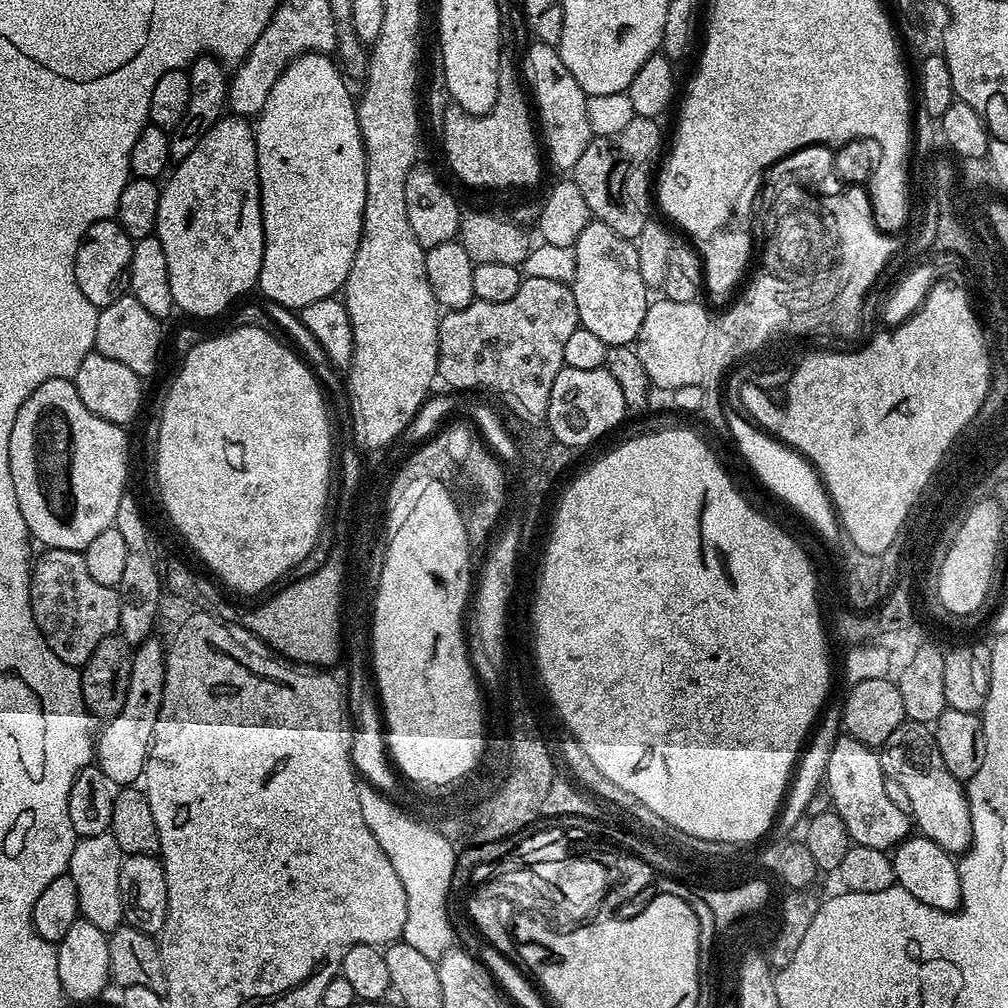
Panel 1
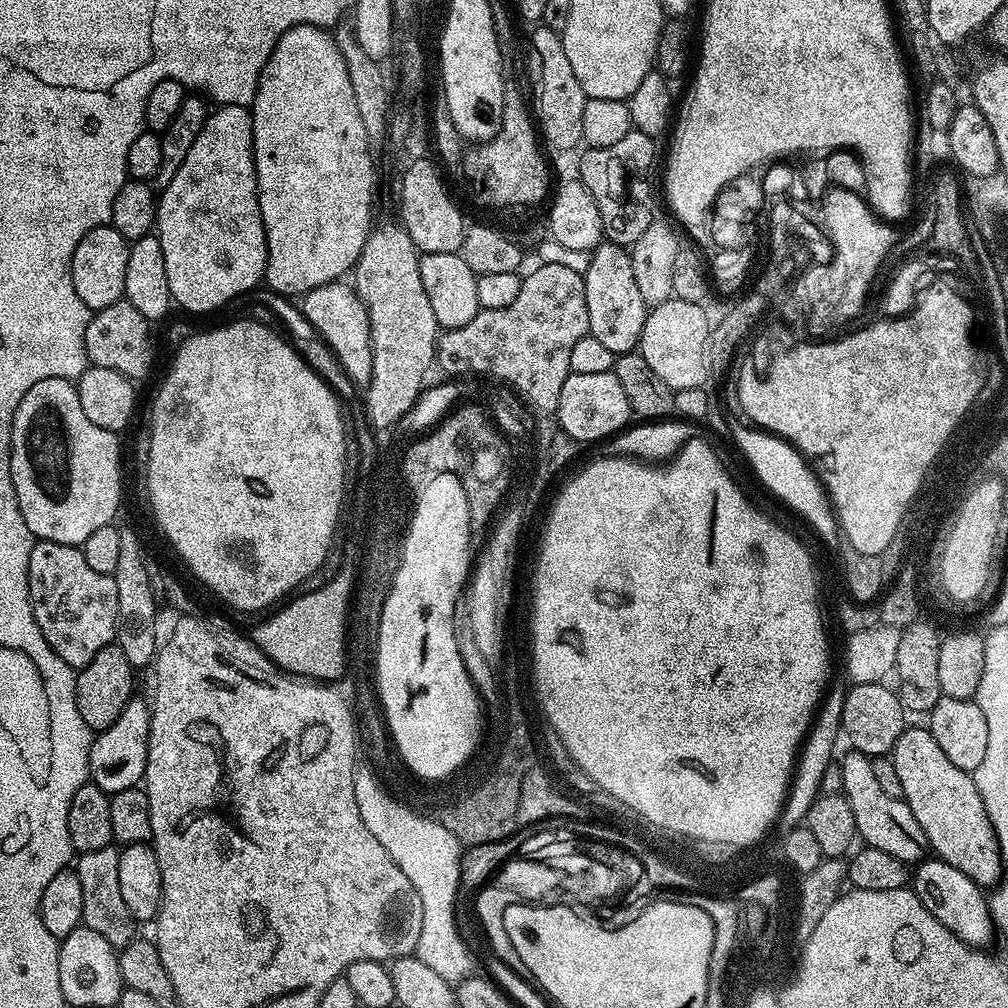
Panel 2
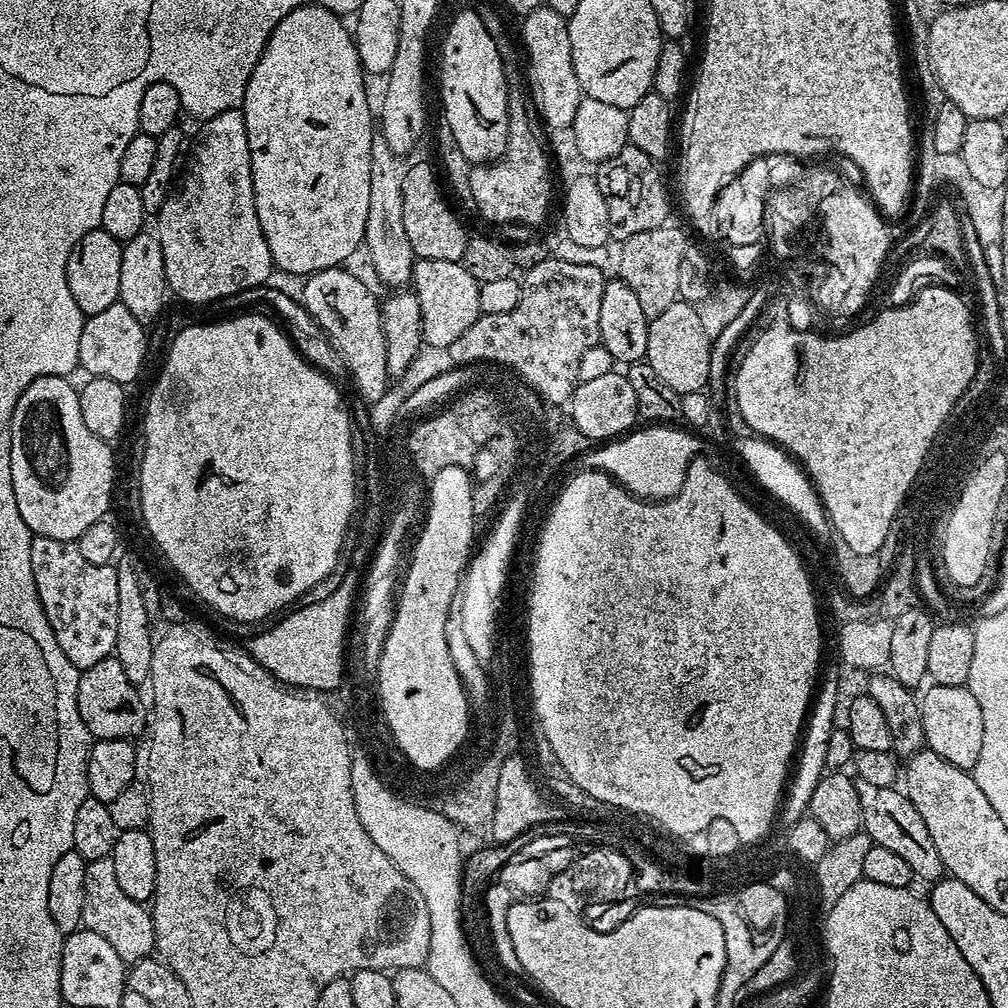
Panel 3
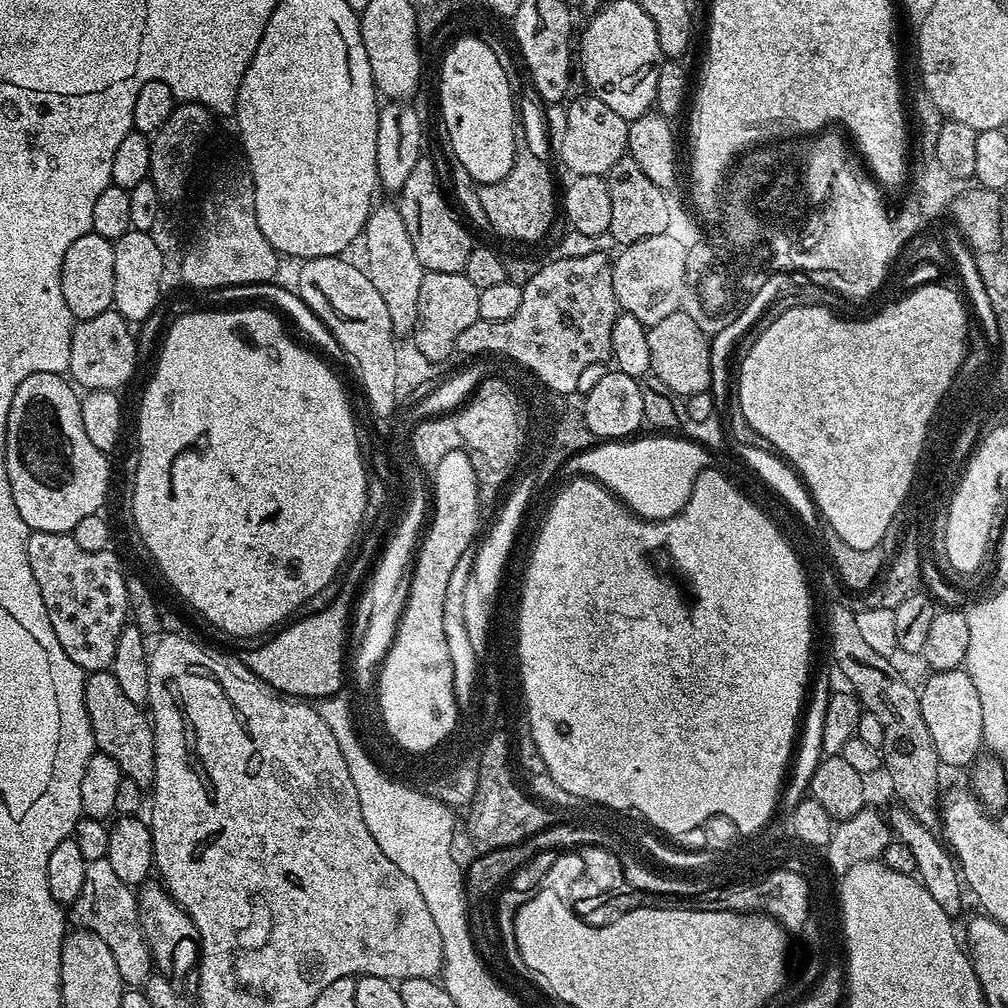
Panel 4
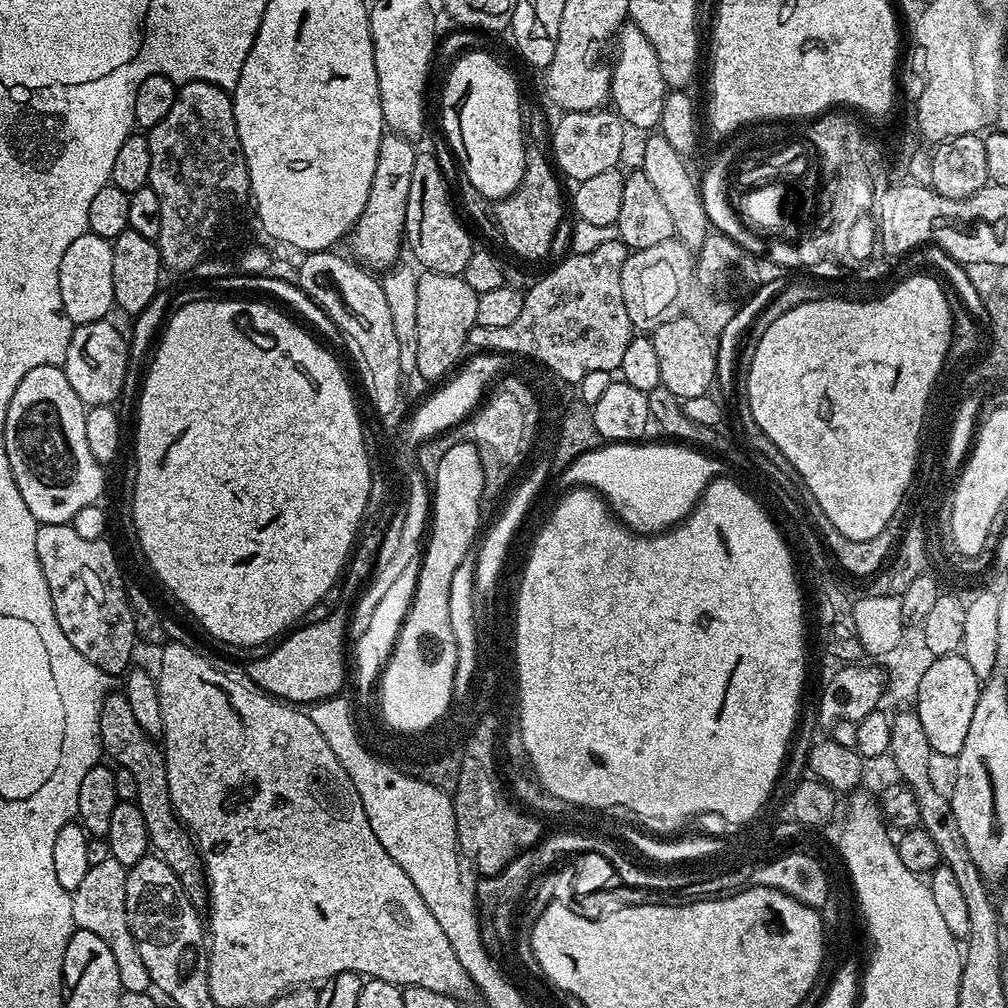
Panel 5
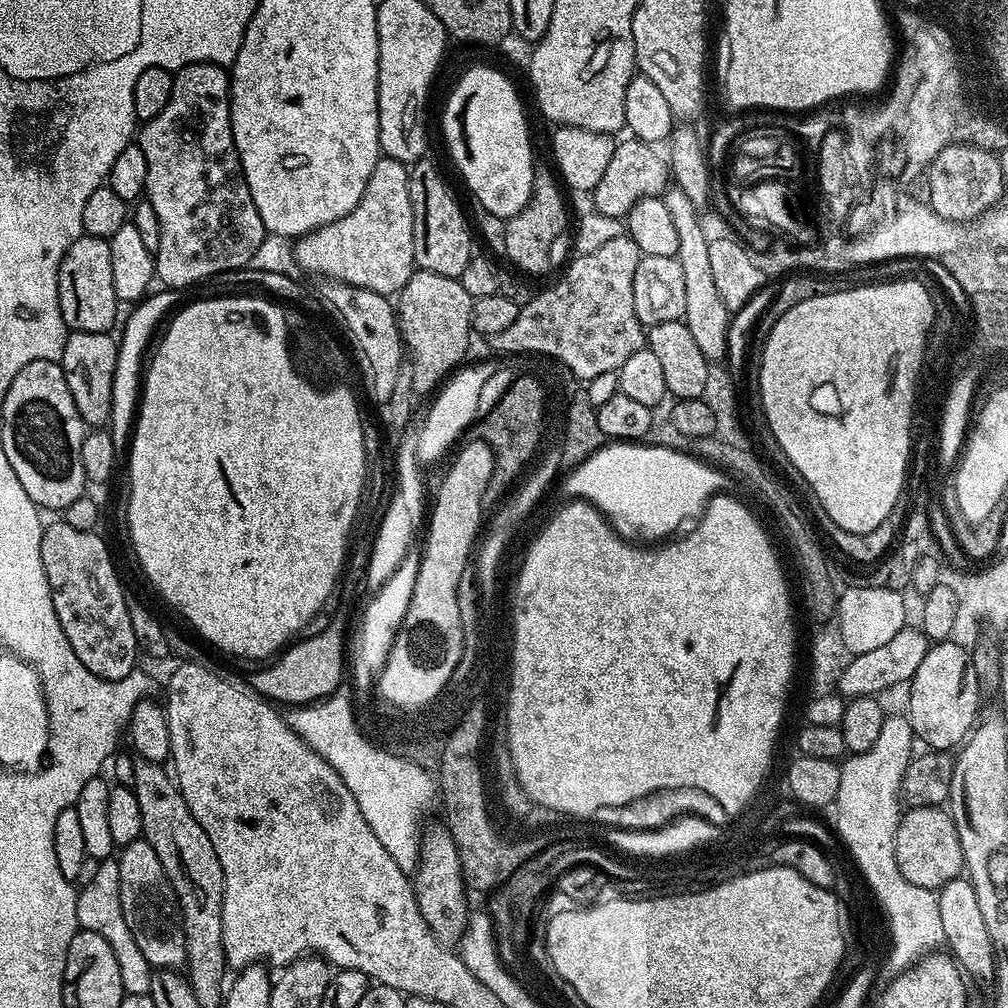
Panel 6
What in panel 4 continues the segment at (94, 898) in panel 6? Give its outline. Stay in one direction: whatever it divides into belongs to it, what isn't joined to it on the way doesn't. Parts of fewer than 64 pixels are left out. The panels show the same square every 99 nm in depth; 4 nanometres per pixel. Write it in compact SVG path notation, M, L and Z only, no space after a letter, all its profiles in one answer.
M90 860L86 866L86 879L82 881L82 894L70 905L70 916L86 932L98 934L106 942L118 966L120 981L125 986L143 986L154 975L152 955L142 934L140 915L136 905L136 892L122 878L114 875L108 860Z

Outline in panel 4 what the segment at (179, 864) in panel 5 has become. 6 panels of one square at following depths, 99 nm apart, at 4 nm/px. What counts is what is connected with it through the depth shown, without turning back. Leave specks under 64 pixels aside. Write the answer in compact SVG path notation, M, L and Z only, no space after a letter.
M110 670L87 673L84 682L84 705L90 718L94 742L114 762L118 762L121 773L130 777L142 789L151 789L154 778L154 734L149 713L122 691L118 678Z

